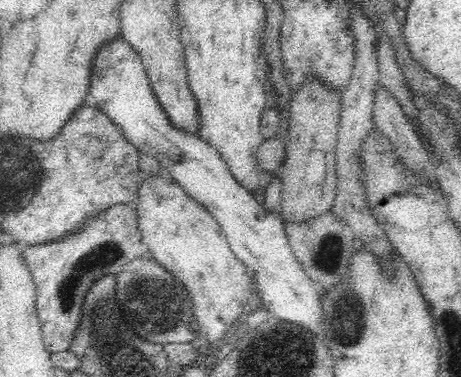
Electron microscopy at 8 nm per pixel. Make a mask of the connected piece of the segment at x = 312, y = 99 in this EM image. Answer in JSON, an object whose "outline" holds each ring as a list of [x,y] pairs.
{"outline":[[[311,78],[298,92],[292,92],[286,156],[280,168],[280,204],[278,215],[283,223],[302,224],[327,215],[336,192],[336,143],[340,125],[341,92],[327,88]]]}

